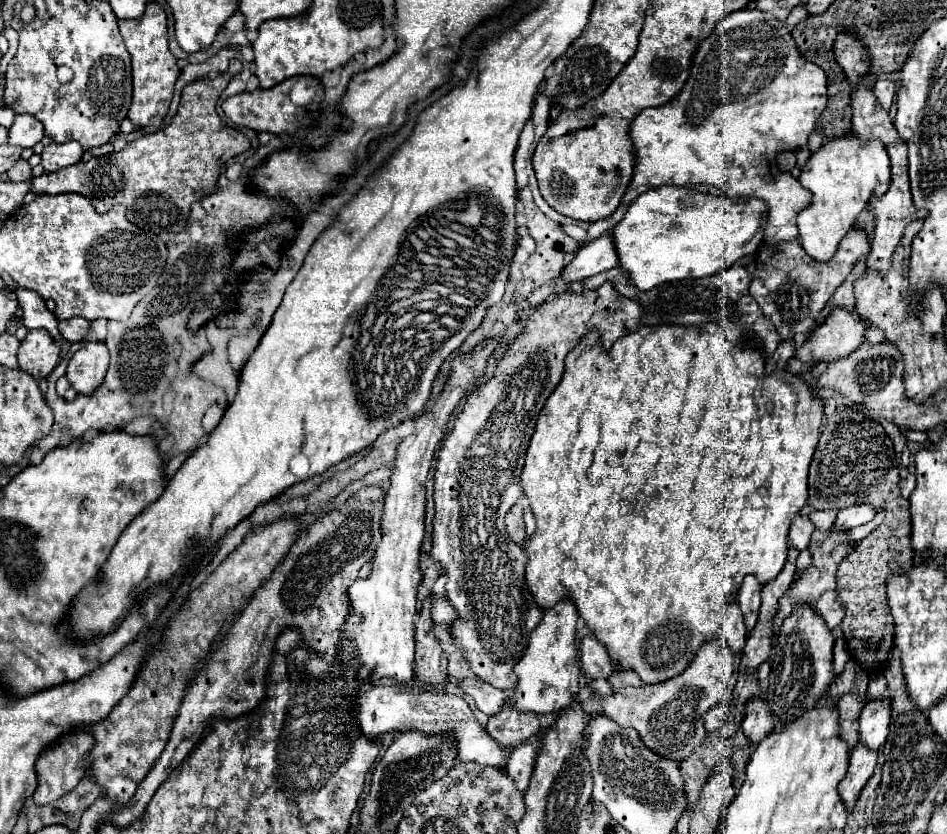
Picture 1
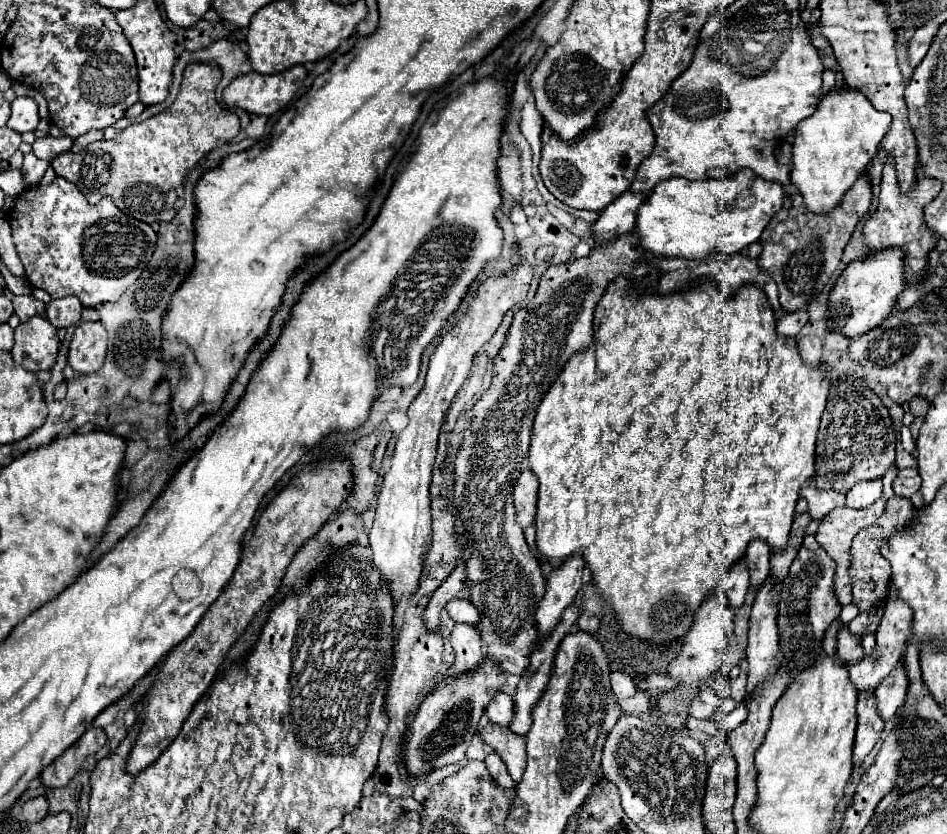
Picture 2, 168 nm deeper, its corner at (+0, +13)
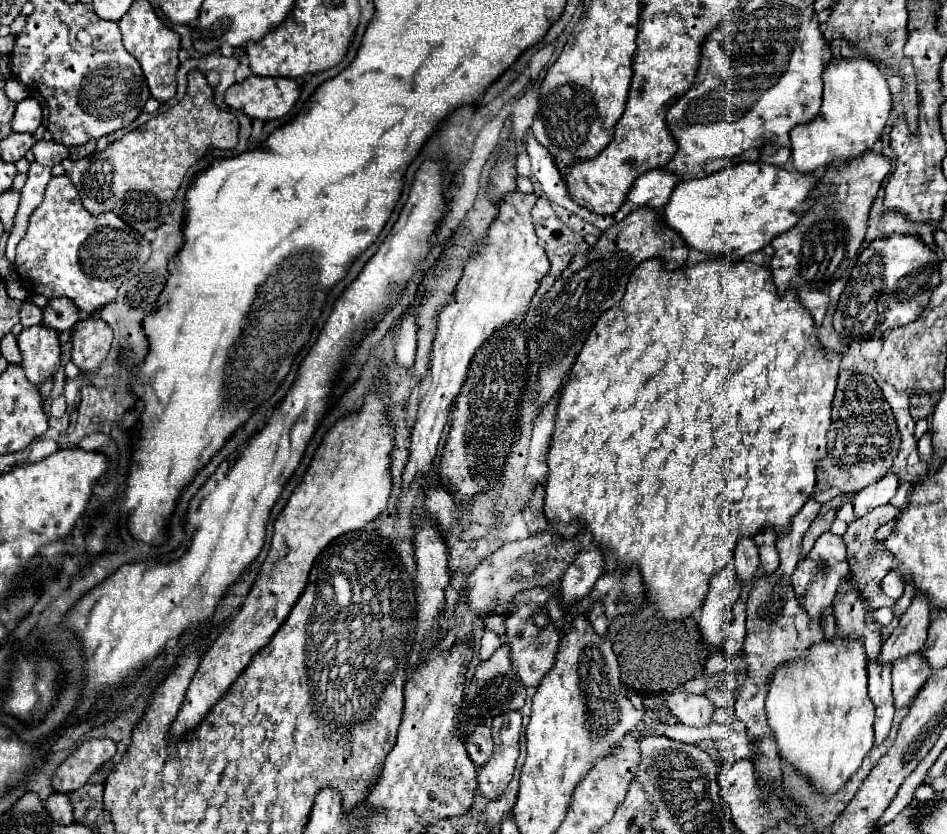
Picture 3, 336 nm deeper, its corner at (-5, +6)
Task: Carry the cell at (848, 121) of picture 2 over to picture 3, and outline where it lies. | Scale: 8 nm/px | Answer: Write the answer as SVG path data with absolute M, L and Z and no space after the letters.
M863 59L831 61L827 65L827 73L823 73L823 83L825 83L823 105L821 105L819 117L815 121L811 121L811 125L801 125L799 129L791 131L793 167L803 175L805 173L817 173L819 169L833 165L833 161L847 163L847 161L871 151L875 141L881 139L883 129L885 129L887 119L889 119L889 113L891 113L891 93L889 93L887 79L877 65L871 65L871 61L863 61Z

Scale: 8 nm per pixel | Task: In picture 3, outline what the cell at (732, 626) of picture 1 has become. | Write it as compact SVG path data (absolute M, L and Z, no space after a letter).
M743 537L743 541L739 541L737 551L735 551L735 569L737 569L739 583L747 585L753 581L753 577L759 569L759 553L755 549L753 539Z

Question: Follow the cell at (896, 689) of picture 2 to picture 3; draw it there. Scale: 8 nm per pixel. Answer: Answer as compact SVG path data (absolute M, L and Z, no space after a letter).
M913 655L905 657L903 661L895 661L893 669L893 697L895 697L895 709L909 707L919 693L921 685L929 679L927 665L923 665L923 657Z

